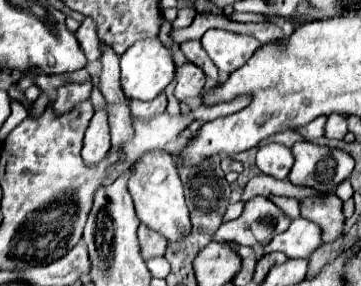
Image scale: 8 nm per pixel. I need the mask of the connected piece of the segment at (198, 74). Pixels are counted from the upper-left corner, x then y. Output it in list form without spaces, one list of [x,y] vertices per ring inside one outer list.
[[[186,62],[178,68],[174,96],[178,98],[179,102],[185,102],[192,109],[197,108],[202,102],[201,95],[204,82],[206,82],[204,72],[198,66]]]

